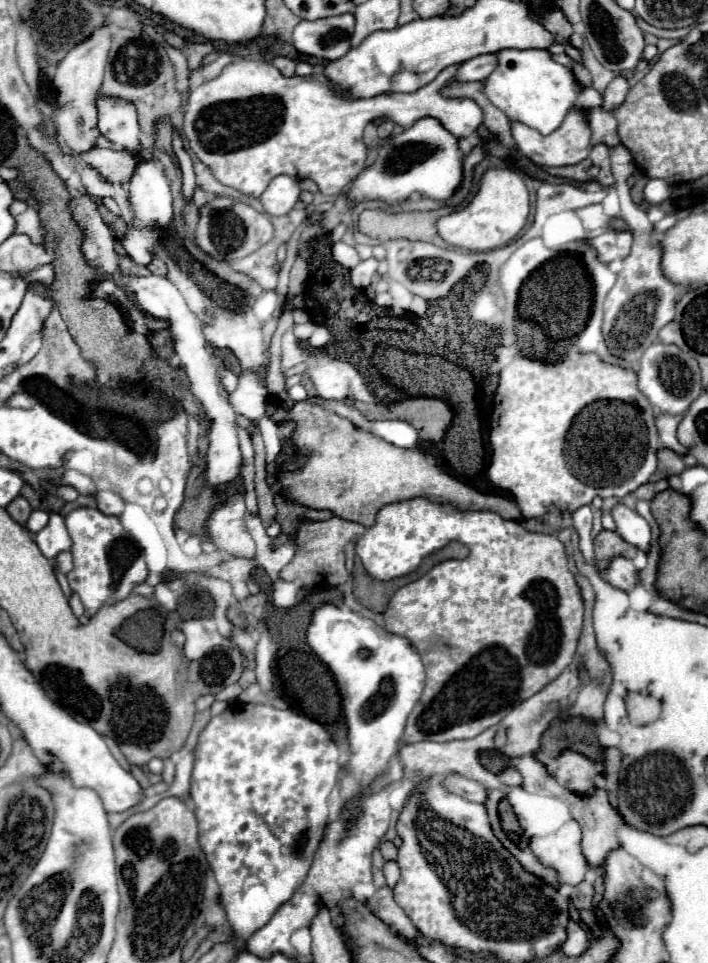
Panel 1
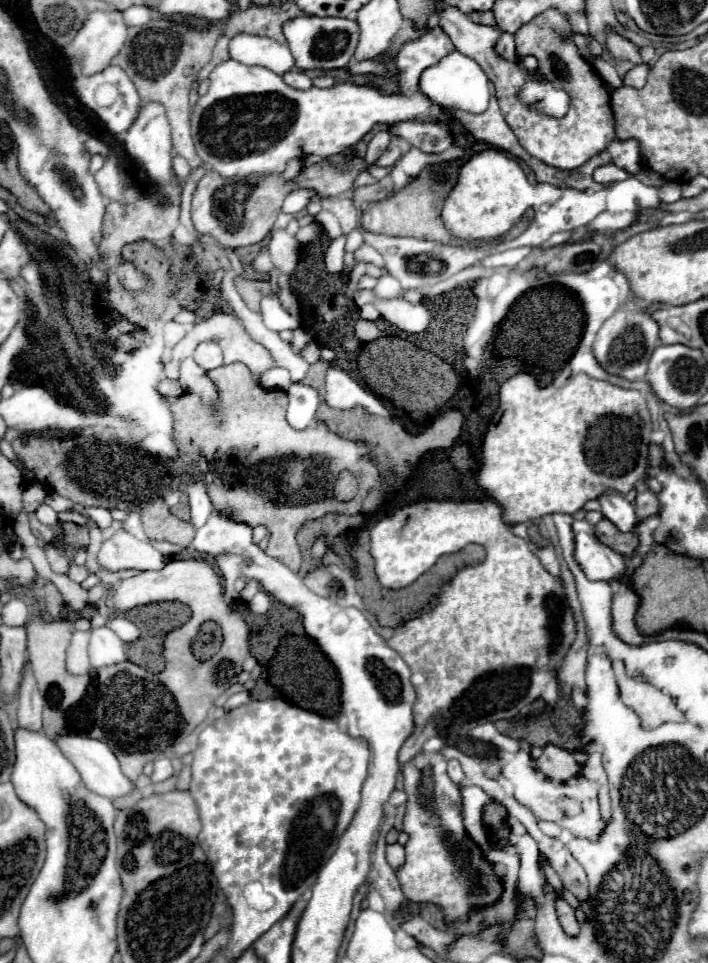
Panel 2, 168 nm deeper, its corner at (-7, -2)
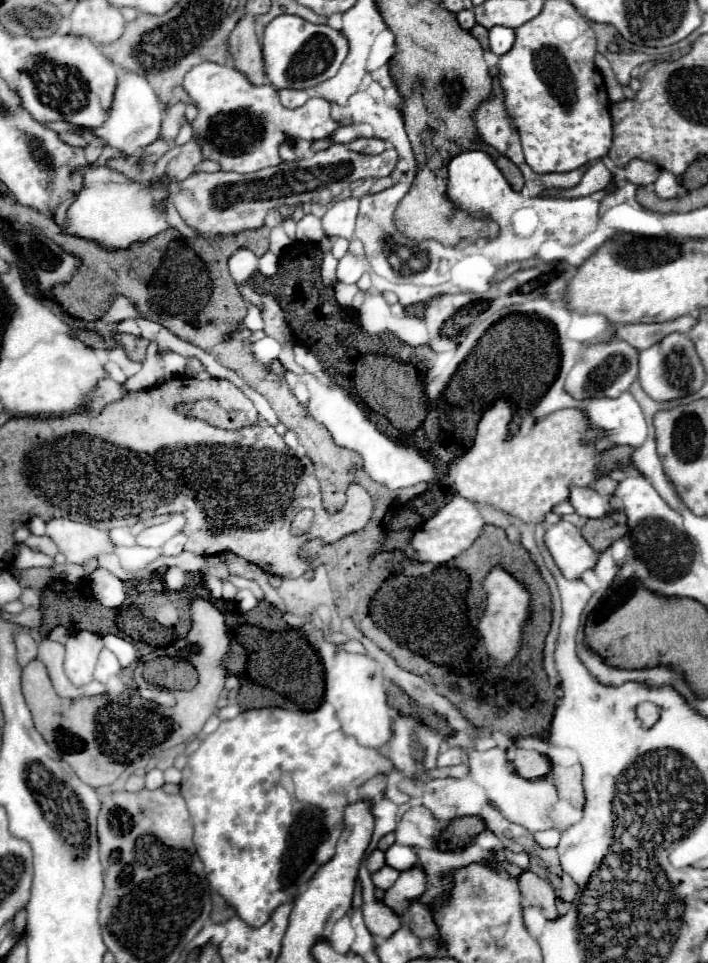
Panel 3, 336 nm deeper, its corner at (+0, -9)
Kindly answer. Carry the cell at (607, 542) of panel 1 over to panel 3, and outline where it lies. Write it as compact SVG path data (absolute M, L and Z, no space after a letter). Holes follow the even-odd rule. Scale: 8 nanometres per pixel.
M613 511L609 517L603 519L589 519L581 529L583 537L597 553L603 553L613 541L621 539L627 531L627 515L621 511Z

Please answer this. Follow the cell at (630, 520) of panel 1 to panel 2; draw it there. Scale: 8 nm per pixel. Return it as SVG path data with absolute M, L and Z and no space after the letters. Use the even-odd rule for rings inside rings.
M600 494L598 498L604 518L614 522L622 532L632 532L636 528L636 512L634 506L620 494Z

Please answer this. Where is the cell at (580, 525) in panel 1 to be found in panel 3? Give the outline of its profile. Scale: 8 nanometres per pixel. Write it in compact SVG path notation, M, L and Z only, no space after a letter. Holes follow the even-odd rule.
M569 521L551 525L545 533L545 545L551 551L555 565L567 579L581 579L581 575L593 569L599 561L599 555Z

